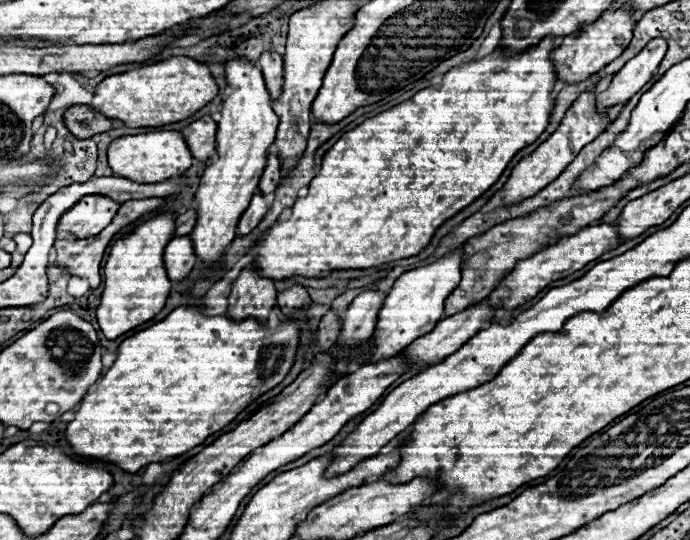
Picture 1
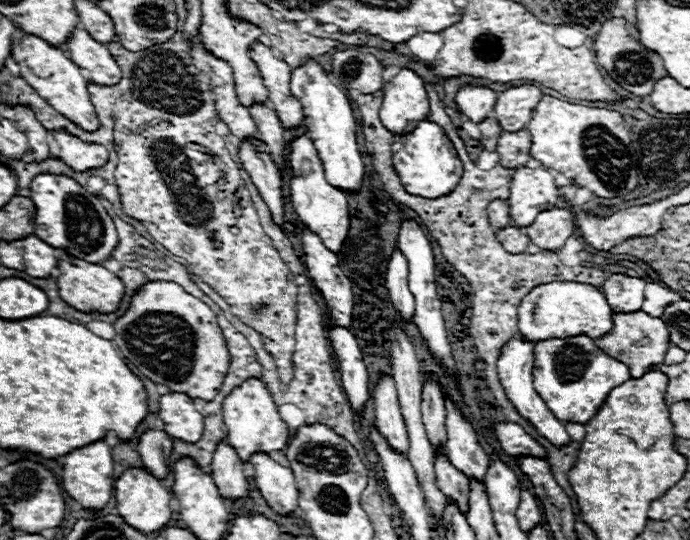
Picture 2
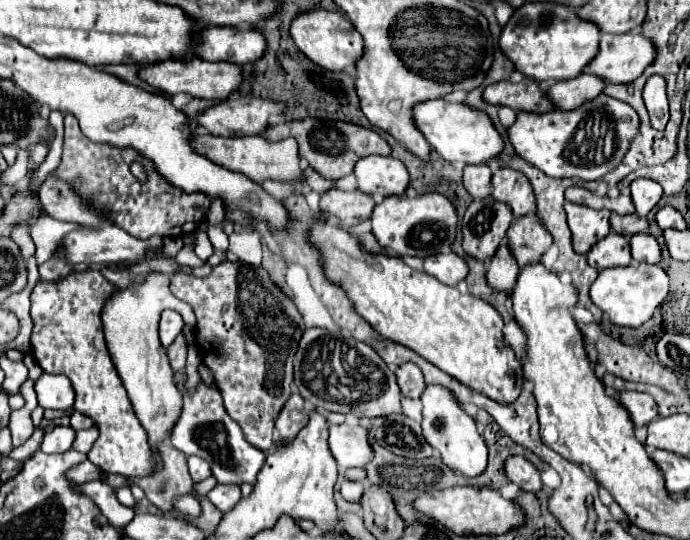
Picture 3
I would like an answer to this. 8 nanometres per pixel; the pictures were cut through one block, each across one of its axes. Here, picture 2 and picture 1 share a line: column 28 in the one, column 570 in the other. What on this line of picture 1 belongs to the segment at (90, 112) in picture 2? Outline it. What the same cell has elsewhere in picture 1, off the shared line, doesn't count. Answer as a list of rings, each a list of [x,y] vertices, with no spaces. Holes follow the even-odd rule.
[[[620,8],[614,12],[606,12],[596,22],[582,26],[578,32],[570,36],[564,36],[562,44],[556,50],[552,50],[552,64],[554,64],[558,80],[562,80],[564,84],[584,82],[592,74],[600,72],[604,64],[610,64],[612,60],[616,60],[616,56],[620,56],[624,48],[630,44],[632,30],[634,30],[638,16],[640,14],[632,14],[630,10]]]

